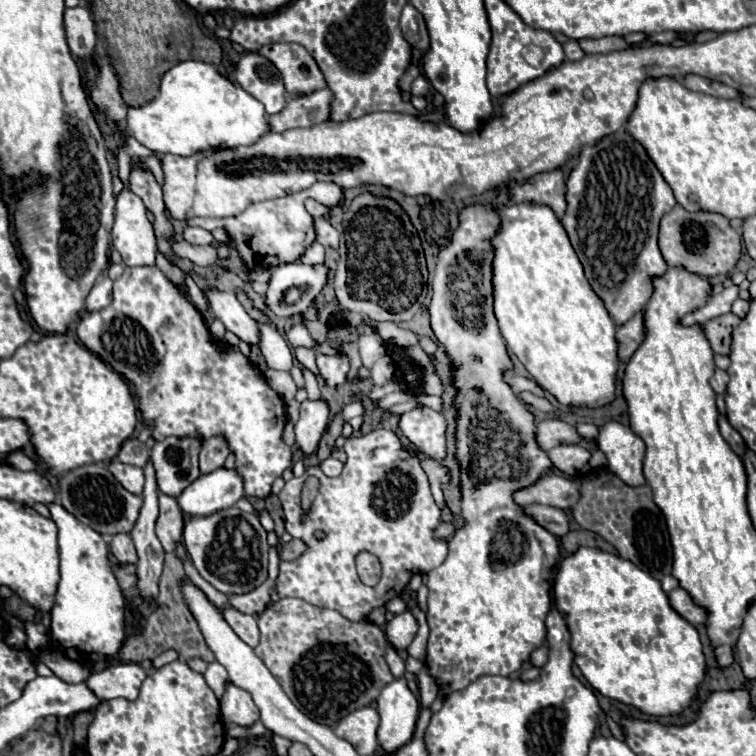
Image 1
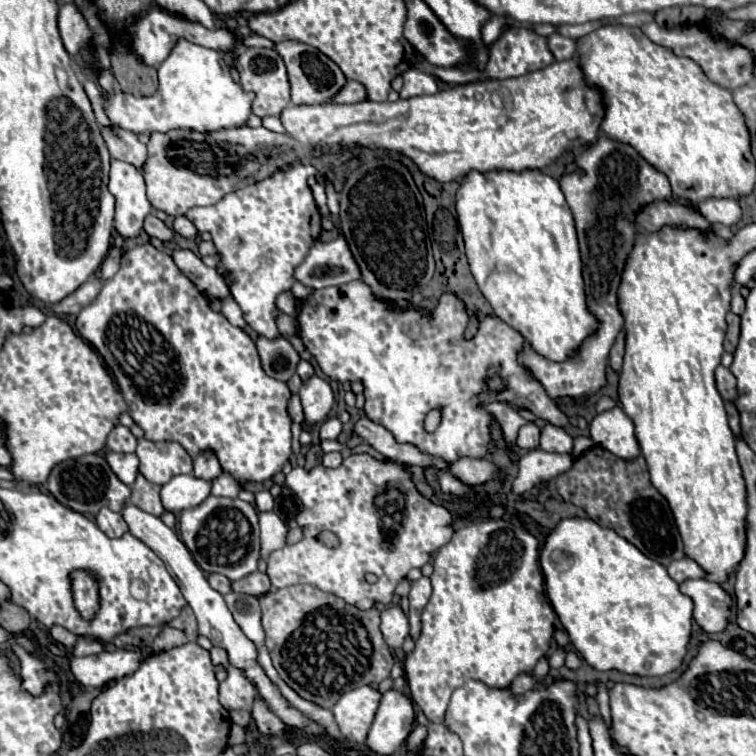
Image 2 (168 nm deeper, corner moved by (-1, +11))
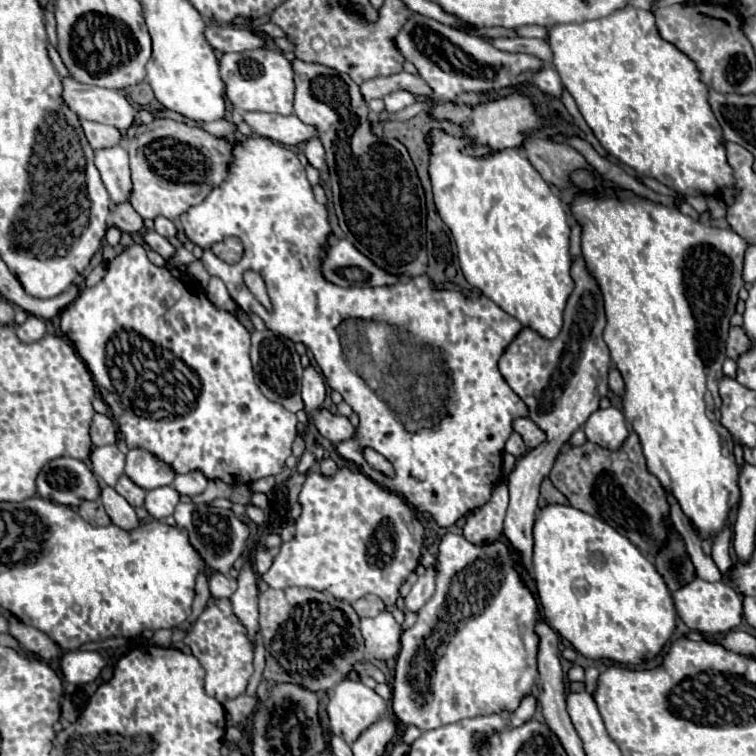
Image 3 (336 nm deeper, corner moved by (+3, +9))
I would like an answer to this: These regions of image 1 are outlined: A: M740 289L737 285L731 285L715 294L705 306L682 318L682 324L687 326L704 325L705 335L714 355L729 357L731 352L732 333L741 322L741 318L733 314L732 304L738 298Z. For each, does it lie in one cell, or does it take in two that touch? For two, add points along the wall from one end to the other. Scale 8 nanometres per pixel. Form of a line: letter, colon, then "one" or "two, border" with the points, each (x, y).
A: two, border (732, 311), (717, 315), (703, 324)

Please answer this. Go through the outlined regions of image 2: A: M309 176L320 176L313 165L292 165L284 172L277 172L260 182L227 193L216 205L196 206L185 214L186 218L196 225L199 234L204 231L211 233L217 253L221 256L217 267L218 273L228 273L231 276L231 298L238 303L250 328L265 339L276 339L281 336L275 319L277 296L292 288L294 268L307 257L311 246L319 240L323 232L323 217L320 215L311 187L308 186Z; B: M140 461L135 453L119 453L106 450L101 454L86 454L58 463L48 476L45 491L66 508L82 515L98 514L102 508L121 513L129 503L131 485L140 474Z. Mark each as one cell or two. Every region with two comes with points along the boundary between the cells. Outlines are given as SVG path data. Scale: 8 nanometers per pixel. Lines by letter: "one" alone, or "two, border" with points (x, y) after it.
A: one
B: two, border (104, 453), (105, 460), (111, 470), (123, 483), (130, 486)

